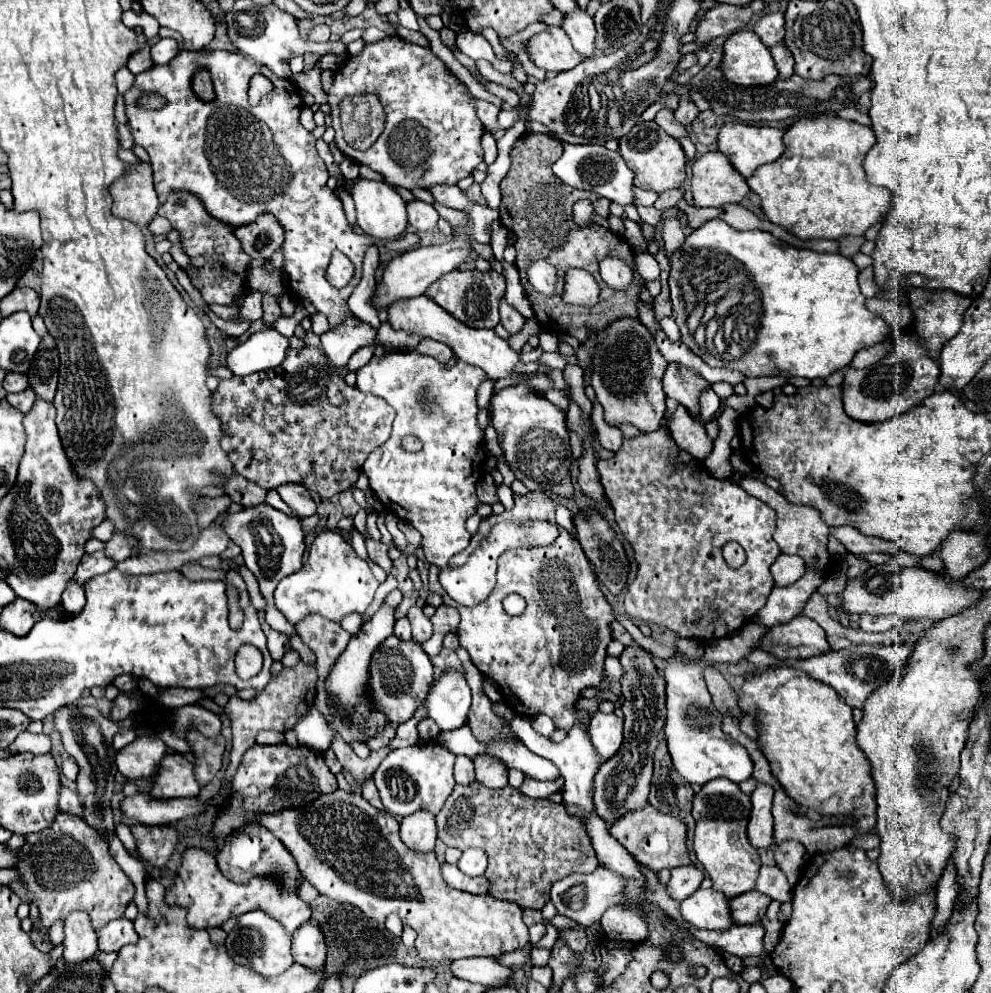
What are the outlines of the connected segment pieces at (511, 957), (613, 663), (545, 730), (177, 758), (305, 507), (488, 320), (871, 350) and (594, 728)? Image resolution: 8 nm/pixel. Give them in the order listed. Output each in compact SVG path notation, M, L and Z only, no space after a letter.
M526 945L524 949L520 949L520 951L512 951L512 953L502 953L500 957L496 957L496 961L500 963L502 961L502 965L506 965L506 967L514 967L514 965L524 965L524 963L528 963L530 961L530 951L534 949L534 945Z
M608 655L608 657L606 657L604 671L606 671L604 681L602 681L602 685L598 687L600 693L604 693L612 683L618 683L618 677L622 677L622 665L620 665L620 661L618 661L616 657L610 657L610 655Z
M536 715L530 723L532 723L532 727L534 727L536 733L542 733L542 735L546 735L546 737L550 737L550 735L554 733L554 723L552 723L550 717L546 717L546 715Z
M180 753L166 755L160 763L150 795L156 799L174 799L174 797L196 797L200 785L194 781L192 763L186 761Z
M284 485L282 489L276 489L282 497L282 501L298 515L298 517L310 517L316 513L316 503L312 501L308 489L302 489L302 485Z
M454 269L452 273L442 275L430 289L426 291L426 297L434 299L442 309L446 309L450 315L454 315L458 321L470 327L478 329L494 329L500 323L498 305L504 297L506 281L504 275L496 271L478 271L478 269Z
M890 339L887 340L887 342L885 341L858 351L852 360L850 367L862 369L877 363L885 356L886 352L888 352L888 346L891 346Z
M596 711L592 715L590 727L588 727L588 735L598 751L598 755L606 761L610 759L622 745L622 719L616 717L614 713L606 715Z

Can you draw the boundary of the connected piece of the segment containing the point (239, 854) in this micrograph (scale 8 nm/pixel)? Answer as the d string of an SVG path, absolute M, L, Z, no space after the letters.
M256 823L246 825L244 829L232 831L224 841L224 847L216 853L216 863L222 875L234 883L246 883L250 881L250 877L256 877L256 875L272 875L272 877L278 877L278 881L282 881L286 889L294 889L302 877L290 853L278 841L278 837L274 837L266 827L256 825Z

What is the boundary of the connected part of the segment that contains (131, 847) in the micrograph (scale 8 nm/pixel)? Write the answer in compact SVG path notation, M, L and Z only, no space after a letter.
M120 824L116 827L116 835L123 843L127 851L132 852L136 850L135 839L129 827Z

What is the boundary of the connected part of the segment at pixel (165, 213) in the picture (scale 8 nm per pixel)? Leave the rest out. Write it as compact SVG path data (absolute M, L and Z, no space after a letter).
M172 191L168 201L160 205L158 215L168 219L172 229L180 233L182 249L190 257L190 281L194 287L200 287L204 301L220 303L220 305L234 305L236 299L246 289L246 273L250 265L250 255L244 253L242 243L234 237L234 227L214 219L206 209L204 203L188 193L188 191Z

